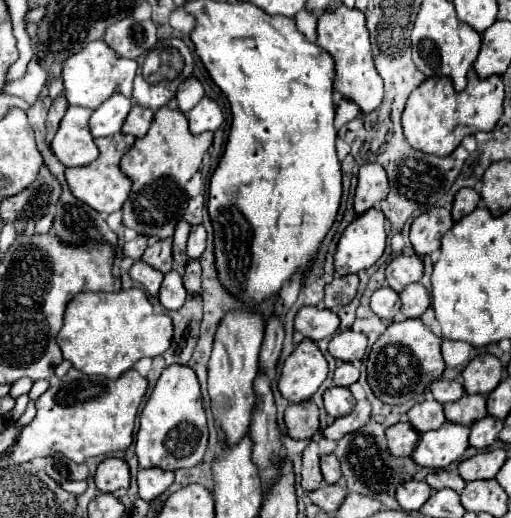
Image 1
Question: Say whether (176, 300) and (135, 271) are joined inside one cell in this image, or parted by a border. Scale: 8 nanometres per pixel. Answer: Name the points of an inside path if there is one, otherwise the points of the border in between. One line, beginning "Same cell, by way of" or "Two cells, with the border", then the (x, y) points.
Two cells, with the border (156, 300), (164, 278), (164, 274)

